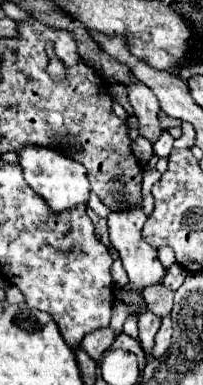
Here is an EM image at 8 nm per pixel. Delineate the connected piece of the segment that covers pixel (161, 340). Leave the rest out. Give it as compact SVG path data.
M165 316L161 320L161 328L155 336L155 346L153 346L153 358L161 358L167 350L167 346L171 344L171 318Z

